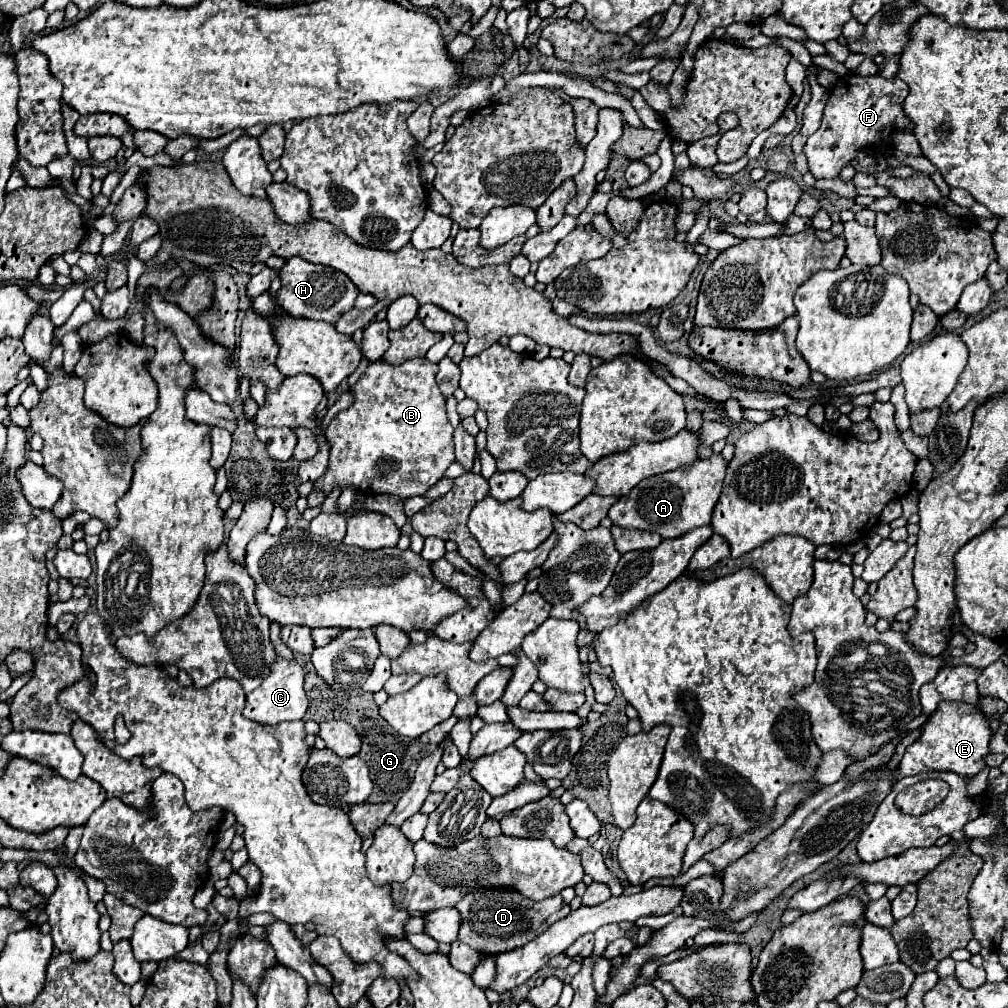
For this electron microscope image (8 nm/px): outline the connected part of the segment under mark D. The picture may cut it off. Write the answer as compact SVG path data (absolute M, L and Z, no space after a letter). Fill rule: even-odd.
M499 888L487 890L481 896L465 896L455 908L463 916L459 942L465 942L471 948L477 948L487 954L509 952L513 948L525 946L527 942L543 934L551 924L555 924L557 920L565 918L571 912L569 904L565 904L561 896L551 896L551 898L545 898L543 902L533 902L533 900L525 900L521 894L513 890L499 890ZM485 946L501 946L501 950L485 948Z

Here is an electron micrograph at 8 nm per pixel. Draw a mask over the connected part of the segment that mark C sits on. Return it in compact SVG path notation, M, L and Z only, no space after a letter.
M277 658L277 662L271 666L271 674L263 680L263 684L251 694L247 694L243 716L253 722L267 724L267 726L279 724L283 720L301 720L309 704L305 690L303 690L303 678L305 678L305 672L295 660Z

